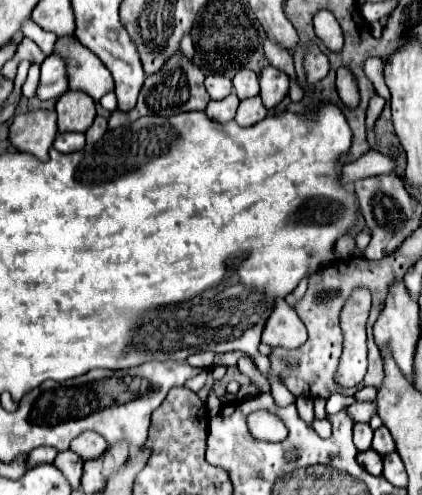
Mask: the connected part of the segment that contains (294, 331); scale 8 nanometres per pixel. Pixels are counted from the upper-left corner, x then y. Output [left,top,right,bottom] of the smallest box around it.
[261,298,307,350]

